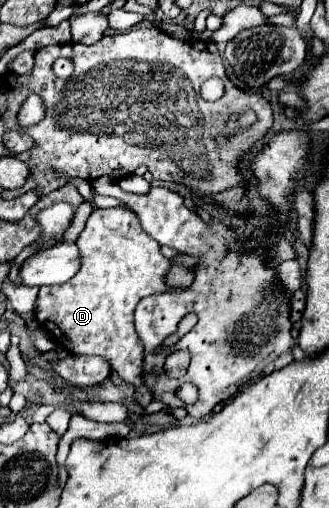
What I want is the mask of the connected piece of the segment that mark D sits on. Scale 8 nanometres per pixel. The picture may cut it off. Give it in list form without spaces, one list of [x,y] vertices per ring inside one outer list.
[[[127,207],[93,211],[87,219],[85,229],[77,237],[77,247],[83,257],[83,265],[77,277],[69,279],[63,285],[43,287],[39,291],[37,319],[45,327],[45,331],[57,341],[57,345],[67,347],[75,355],[101,355],[109,359],[113,371],[117,371],[121,379],[139,387],[143,385],[143,343],[133,325],[133,311],[143,297],[173,289],[165,283],[171,261],[161,255],[161,245],[143,231],[137,215]]]

